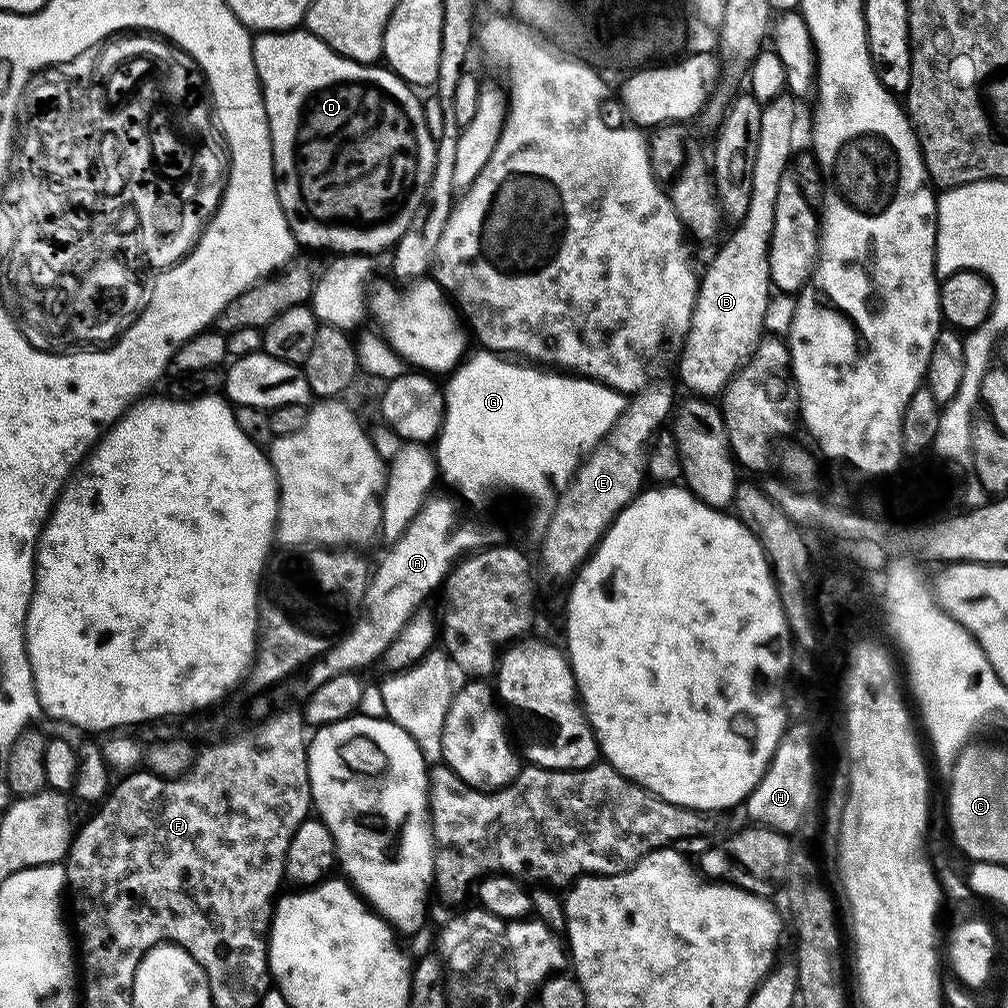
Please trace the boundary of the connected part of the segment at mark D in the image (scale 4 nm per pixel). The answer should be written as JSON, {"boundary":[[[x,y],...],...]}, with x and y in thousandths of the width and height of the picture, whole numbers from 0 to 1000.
{"boundary":[[[285,30],[283,32],[259,32],[250,41],[250,57],[252,58],[252,65],[254,66],[254,76],[258,79],[258,91],[262,94],[262,108],[264,109],[264,117],[266,118],[266,135],[270,138],[270,169],[274,172],[274,191],[278,197],[278,203],[287,215],[294,216],[299,214],[300,217],[306,218],[309,214],[314,214],[317,218],[329,218],[325,220],[365,220],[370,214],[371,217],[377,218],[381,214],[381,210],[377,206],[389,206],[401,193],[405,190],[405,186],[413,179],[413,154],[417,151],[417,131],[422,130],[421,125],[421,105],[418,96],[413,96],[412,90],[407,89],[406,84],[402,83],[388,67],[384,65],[374,65],[373,63],[356,63],[354,60],[348,60],[342,56],[336,56],[330,48],[323,46],[323,42],[315,39],[311,32],[305,30]]]}

